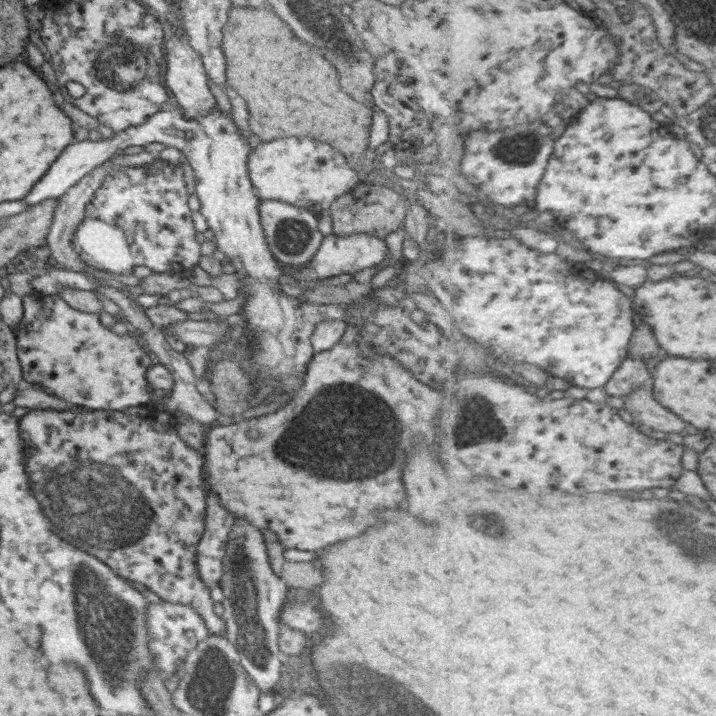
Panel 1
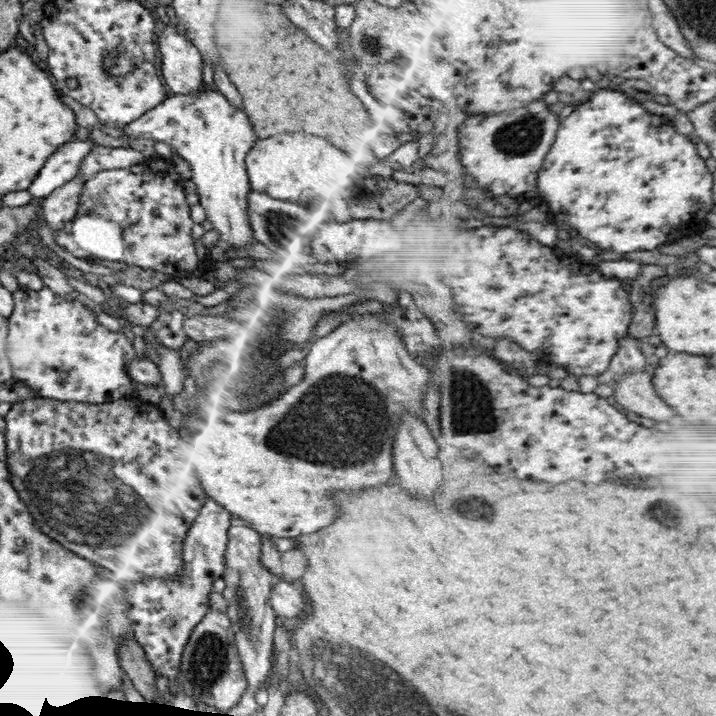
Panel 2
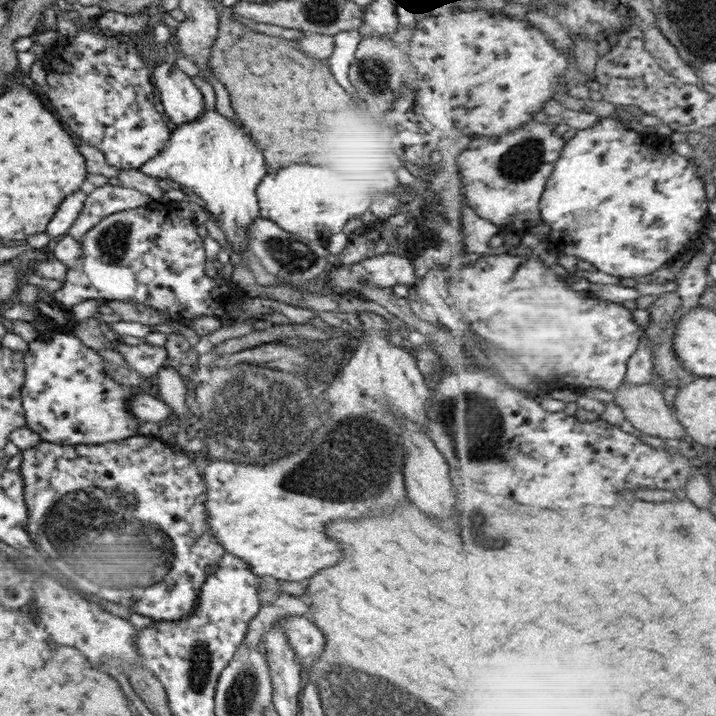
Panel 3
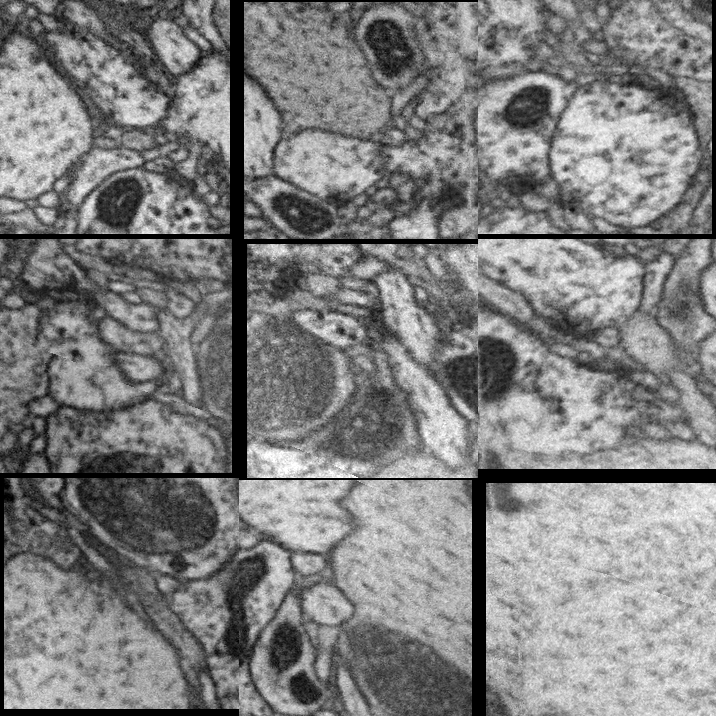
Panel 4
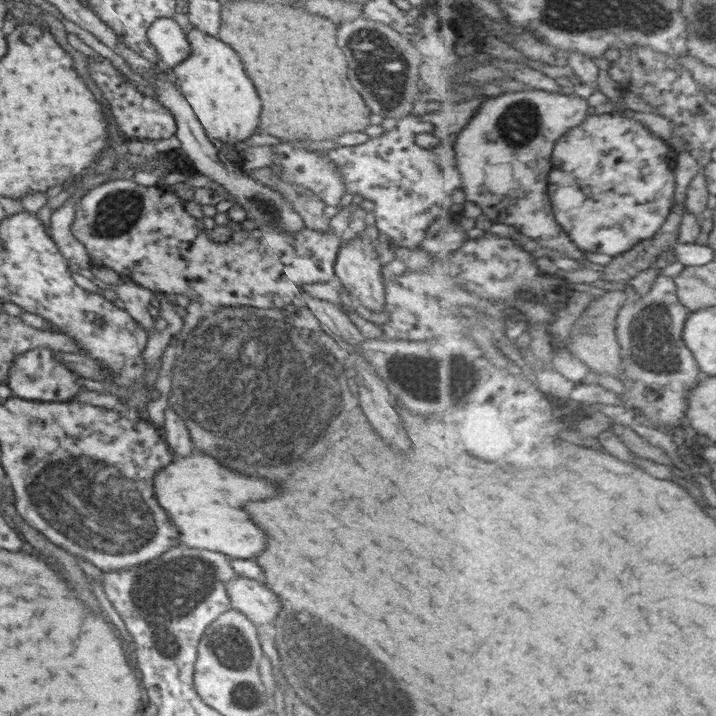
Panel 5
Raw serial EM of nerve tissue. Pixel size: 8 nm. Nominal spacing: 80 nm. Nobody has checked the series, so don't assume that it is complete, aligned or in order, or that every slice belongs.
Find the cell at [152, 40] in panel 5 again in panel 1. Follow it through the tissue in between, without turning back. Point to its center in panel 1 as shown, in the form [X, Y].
[185, 78]

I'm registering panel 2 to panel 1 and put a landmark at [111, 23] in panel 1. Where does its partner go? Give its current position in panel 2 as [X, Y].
[107, 18]

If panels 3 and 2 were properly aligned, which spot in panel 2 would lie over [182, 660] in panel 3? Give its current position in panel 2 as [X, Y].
[154, 611]

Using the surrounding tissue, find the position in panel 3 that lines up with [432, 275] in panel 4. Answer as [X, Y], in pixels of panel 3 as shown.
[411, 312]

